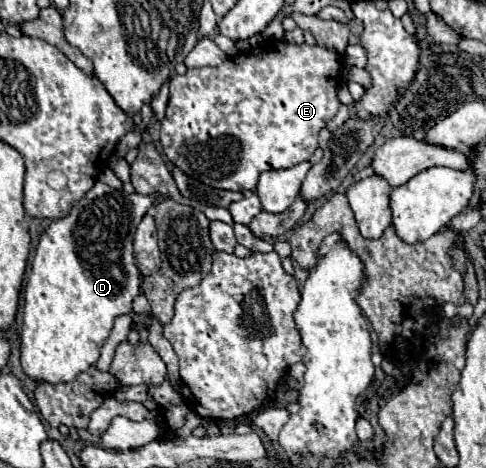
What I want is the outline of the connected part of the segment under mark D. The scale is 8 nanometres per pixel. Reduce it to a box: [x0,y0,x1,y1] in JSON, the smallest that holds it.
[20,181,152,383]

